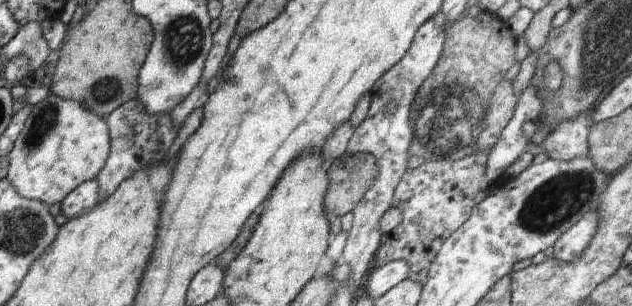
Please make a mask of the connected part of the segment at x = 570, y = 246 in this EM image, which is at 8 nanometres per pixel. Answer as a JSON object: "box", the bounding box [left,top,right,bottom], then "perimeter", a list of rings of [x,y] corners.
{"box":[553,210,599,263],"perimeter":[[[590,210],[553,245],[553,258],[564,263],[576,261],[589,248],[598,230],[599,215]]]}

